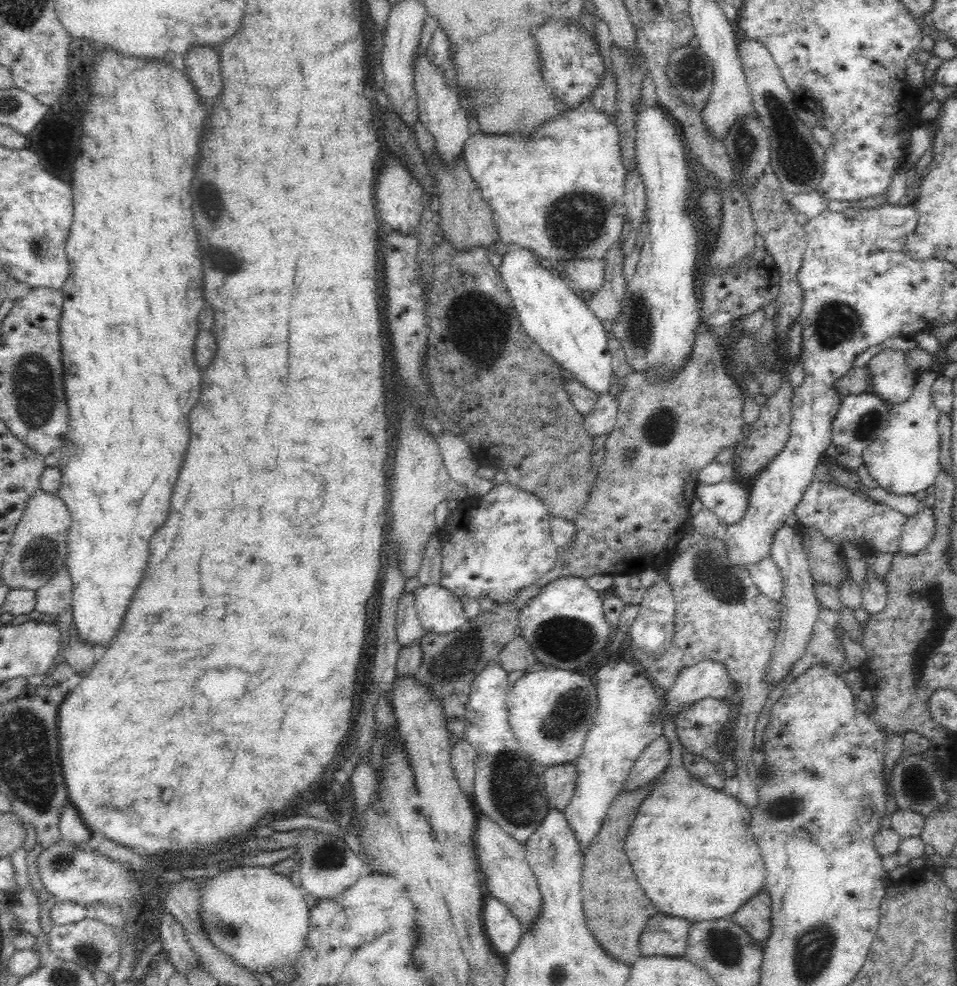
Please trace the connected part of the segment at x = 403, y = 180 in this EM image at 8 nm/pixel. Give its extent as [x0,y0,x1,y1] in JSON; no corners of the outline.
[373,155,424,235]

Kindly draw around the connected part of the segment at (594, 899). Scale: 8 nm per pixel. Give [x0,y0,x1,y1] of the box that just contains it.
[581,779,658,965]

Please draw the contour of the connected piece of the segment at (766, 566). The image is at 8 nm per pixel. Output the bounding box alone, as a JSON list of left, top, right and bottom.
[748,558,784,602]

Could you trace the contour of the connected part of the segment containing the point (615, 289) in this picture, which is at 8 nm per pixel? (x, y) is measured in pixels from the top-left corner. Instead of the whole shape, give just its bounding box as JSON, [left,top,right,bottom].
[588,243,625,325]

